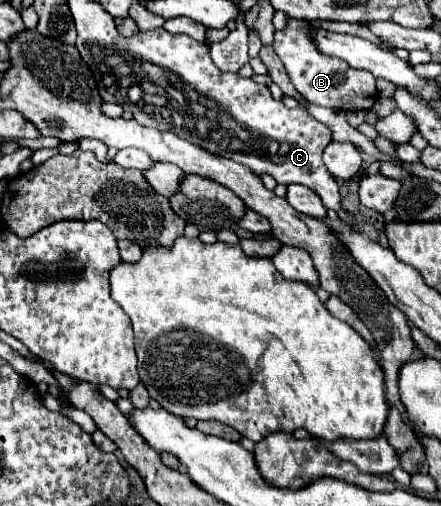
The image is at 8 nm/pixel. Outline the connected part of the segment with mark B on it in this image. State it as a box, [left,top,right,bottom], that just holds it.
[272,19,378,111]

